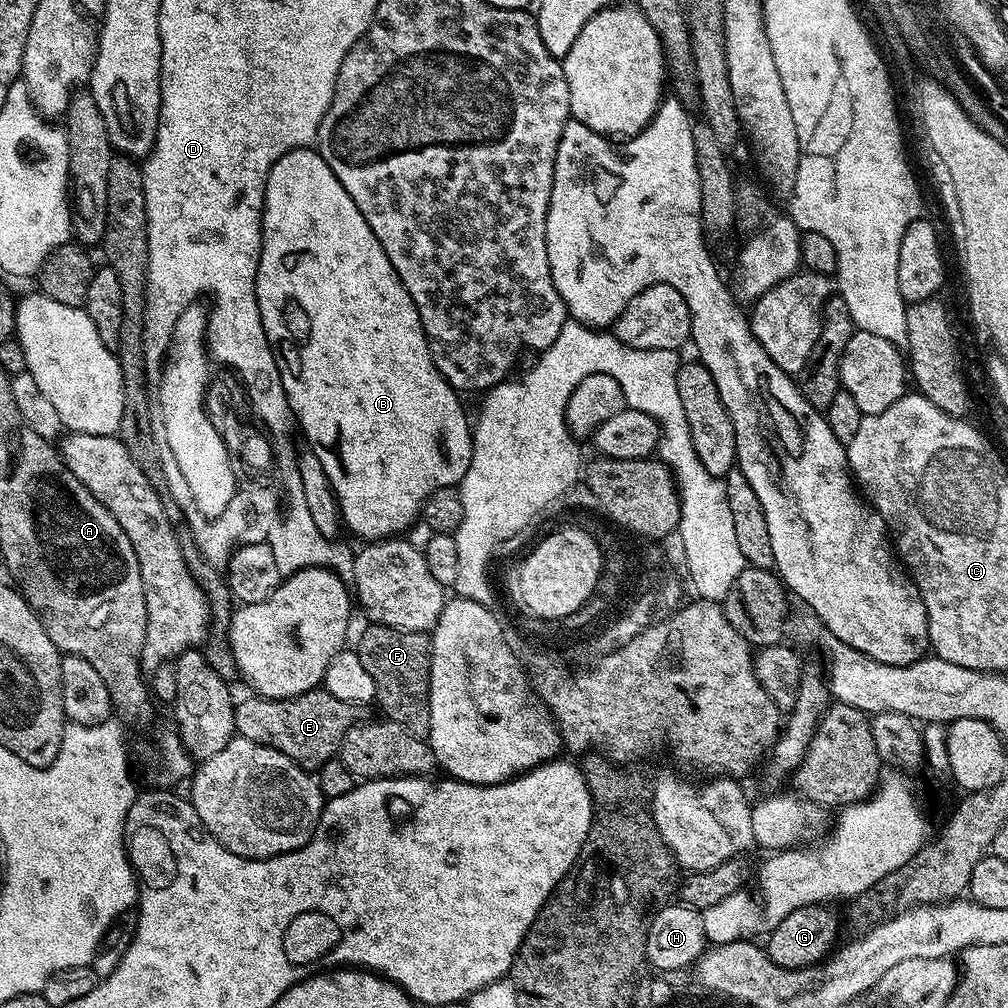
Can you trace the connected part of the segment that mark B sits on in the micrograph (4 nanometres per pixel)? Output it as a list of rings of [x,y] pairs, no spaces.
[[[311,147],[296,148],[280,156],[273,164],[268,175],[268,185],[264,195],[264,218],[260,238],[260,265],[256,271],[256,307],[259,327],[264,329],[268,345],[276,359],[276,365],[282,378],[282,386],[286,390],[291,415],[295,423],[300,423],[304,436],[308,439],[307,447],[322,462],[322,470],[326,470],[326,478],[330,478],[332,492],[339,505],[339,515],[345,529],[354,535],[361,536],[361,541],[375,542],[399,537],[407,533],[409,528],[422,516],[424,499],[434,490],[451,488],[459,485],[466,474],[472,457],[472,428],[470,416],[464,413],[460,405],[461,393],[446,382],[444,375],[434,366],[434,358],[430,354],[428,339],[420,321],[418,310],[406,290],[406,286],[398,278],[394,266],[390,266],[390,258],[386,258],[386,250],[374,238],[374,230],[362,218],[358,206],[346,194],[342,182],[326,166],[319,151]]]

